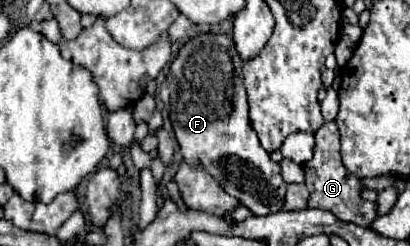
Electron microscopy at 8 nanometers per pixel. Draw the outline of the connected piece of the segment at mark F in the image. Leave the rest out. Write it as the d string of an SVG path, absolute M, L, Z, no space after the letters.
M213 32L199 34L187 40L177 52L165 82L159 86L159 96L169 112L169 118L173 120L173 130L183 158L189 164L199 162L213 178L221 182L227 194L239 198L255 216L267 216L283 208L287 184L281 178L281 166L269 158L263 146L259 146L259 138L251 128L241 68L243 60L239 58L233 40L227 34L213 34Z

